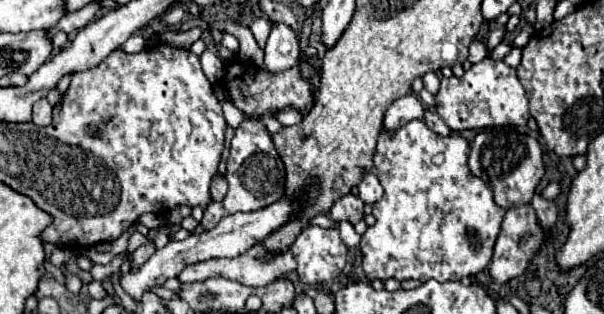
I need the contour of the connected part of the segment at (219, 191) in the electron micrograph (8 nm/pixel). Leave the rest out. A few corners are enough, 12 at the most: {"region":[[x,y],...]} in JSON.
{"region":[[234,129],[225,132],[218,175],[212,179],[210,194],[221,201],[228,189],[224,173]]}

